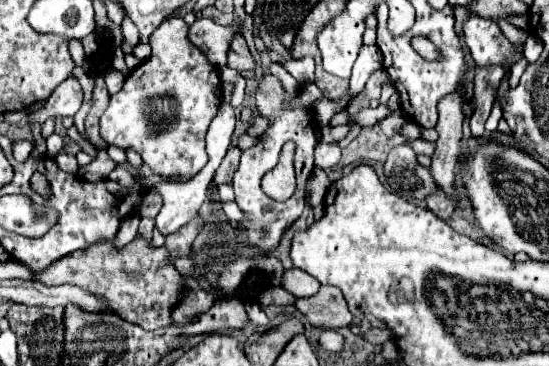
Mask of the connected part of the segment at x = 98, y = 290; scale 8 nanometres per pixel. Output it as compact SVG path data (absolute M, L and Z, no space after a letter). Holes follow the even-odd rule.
M201 218L191 220L181 230L167 236L165 246L155 248L143 236L135 236L133 242L123 246L121 250L115 248L113 240L101 240L91 244L87 250L73 252L57 264L45 268L45 272L33 272L33 278L45 286L59 286L59 284L75 284L85 288L101 300L109 300L109 308L127 322L139 324L145 330L157 330L171 324L171 308L179 300L181 292L181 276L175 266L169 262L169 256L185 256L191 250L191 244L205 222ZM165 290L165 292L163 292Z

